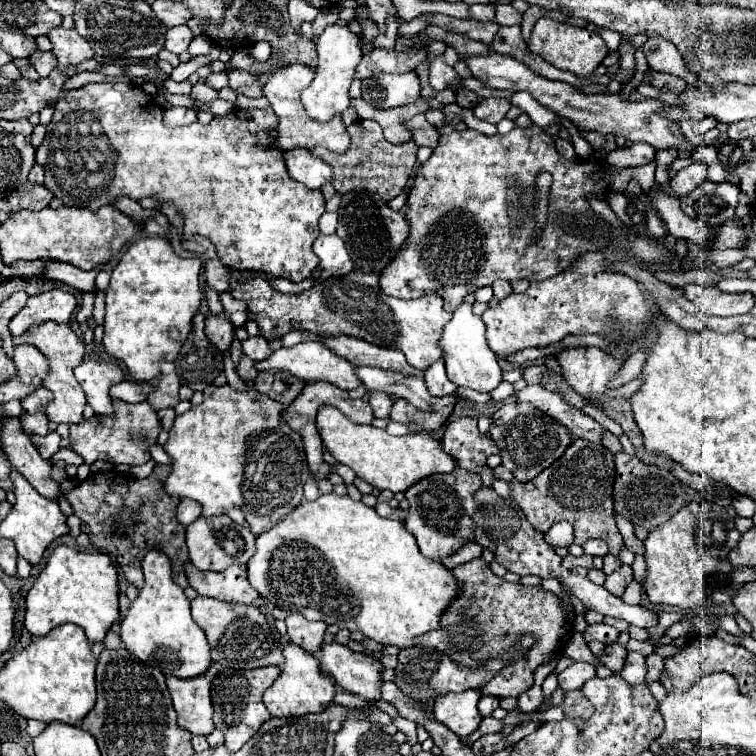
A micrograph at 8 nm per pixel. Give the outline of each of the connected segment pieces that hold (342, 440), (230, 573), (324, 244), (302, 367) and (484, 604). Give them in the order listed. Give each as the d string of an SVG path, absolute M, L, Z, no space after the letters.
M321 406L317 414L317 430L323 438L325 448L333 454L333 458L355 470L359 478L369 482L379 490L405 492L409 486L419 482L425 476L435 472L453 472L457 468L455 458L449 458L445 450L441 450L439 440L425 432L407 434L407 436L389 436L385 430L375 426L359 426L345 418L337 408Z
M187 562L185 568L189 586L193 586L201 596L247 606L259 598L259 592L247 580L247 570L237 564L225 572L201 572L191 562Z
M337 234L319 236L313 244L313 250L319 252L319 266L311 274L317 282L323 282L331 276L347 276L353 270L353 262L345 250L343 240Z
M313 340L313 342L301 342L301 344L295 344L293 348L279 348L277 352L273 352L267 360L261 360L261 362L255 362L257 370L263 372L263 370L279 370L279 372L289 372L297 378L303 378L305 382L319 382L319 380L325 380L329 384L335 384L337 388L341 390L355 390L359 386L363 386L359 382L359 376L355 374L357 366L353 366L349 360L337 356L333 350L329 350L323 342L319 340Z
M481 558L457 566L453 574L461 586L461 594L441 616L441 628L423 634L419 638L419 646L443 650L445 654L451 656L453 662L475 668L489 658L501 656L503 650L509 648L513 642L517 642L521 634L533 634L535 638L539 638L539 642L527 652L527 658L515 660L513 664L501 668L493 676L493 680L489 680L481 688L481 694L491 694L497 698L503 696L519 698L519 694L527 692L533 686L535 668L547 662L551 654L561 654L573 632L573 628L567 626L565 622L559 598L547 592L543 586L527 588L523 584L511 584L505 578L495 576L489 564L485 564Z

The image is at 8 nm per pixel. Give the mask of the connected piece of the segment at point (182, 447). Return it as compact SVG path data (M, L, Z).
M229 384L225 386L207 386L207 390L203 390L203 396L205 400L199 404L199 406L193 406L189 412L181 414L175 418L175 424L169 432L169 440L167 444L163 446L165 452L173 458L173 472L171 476L167 478L165 482L165 490L167 494L173 494L173 496L179 496L179 498L191 498L191 500L197 500L201 506L203 506L203 516L219 516L219 514L227 514L231 520L247 526L255 536L271 530L271 526L275 526L277 522L281 522L281 518L285 518L291 510L295 510L295 506L301 504L303 500L303 486L309 478L309 466L307 466L307 460L305 460L305 452L303 452L303 440L301 436L289 428L289 424L281 418L281 410L283 410L283 404L281 402L275 402L271 400L269 396L265 394L259 394L257 390L235 390L231 388Z

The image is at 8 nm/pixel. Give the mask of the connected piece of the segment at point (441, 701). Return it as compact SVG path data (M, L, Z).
M465 690L465 692L447 692L435 698L435 718L445 724L451 732L455 732L459 738L467 738L471 736L483 716L477 710L477 702L479 702L481 694L479 690Z

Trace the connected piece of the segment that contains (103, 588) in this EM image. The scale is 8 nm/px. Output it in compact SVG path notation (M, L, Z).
M67 546L55 548L27 594L25 612L25 628L33 636L45 636L51 628L71 622L85 630L91 644L103 642L109 628L119 620L119 584L111 558L77 552Z

